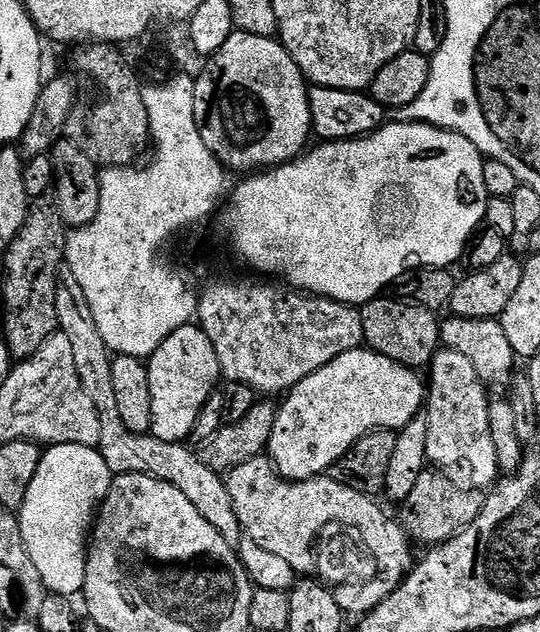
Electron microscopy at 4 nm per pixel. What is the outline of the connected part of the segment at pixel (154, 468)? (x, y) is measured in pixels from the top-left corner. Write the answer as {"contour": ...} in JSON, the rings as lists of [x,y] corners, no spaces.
{"contour":[[[68,268],[62,270],[57,295],[58,332],[69,339],[73,346],[73,363],[77,367],[77,375],[89,395],[93,399],[93,407],[97,407],[97,415],[101,419],[101,439],[98,450],[105,459],[112,474],[140,473],[161,479],[165,483],[173,483],[217,531],[221,531],[223,538],[235,543],[244,536],[243,529],[237,519],[237,511],[233,511],[233,499],[227,490],[226,480],[220,474],[214,473],[199,458],[198,452],[183,443],[165,443],[161,439],[142,433],[129,431],[121,420],[121,411],[117,407],[117,395],[113,391],[113,375],[111,362],[113,354],[108,349],[105,339],[101,339],[101,331],[97,331],[97,322],[93,319],[93,311],[89,311],[89,303],[85,299],[85,291],[73,279],[73,271]]]}

